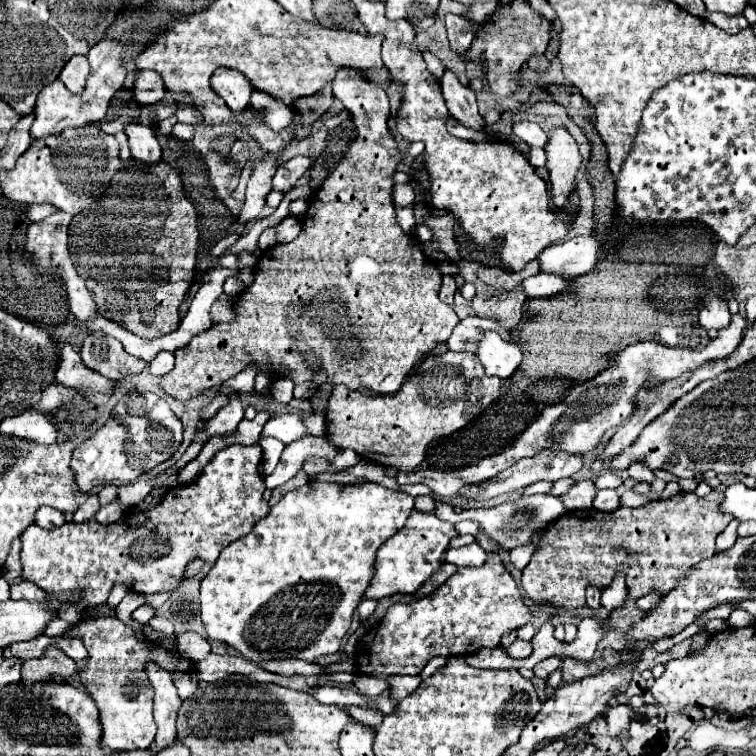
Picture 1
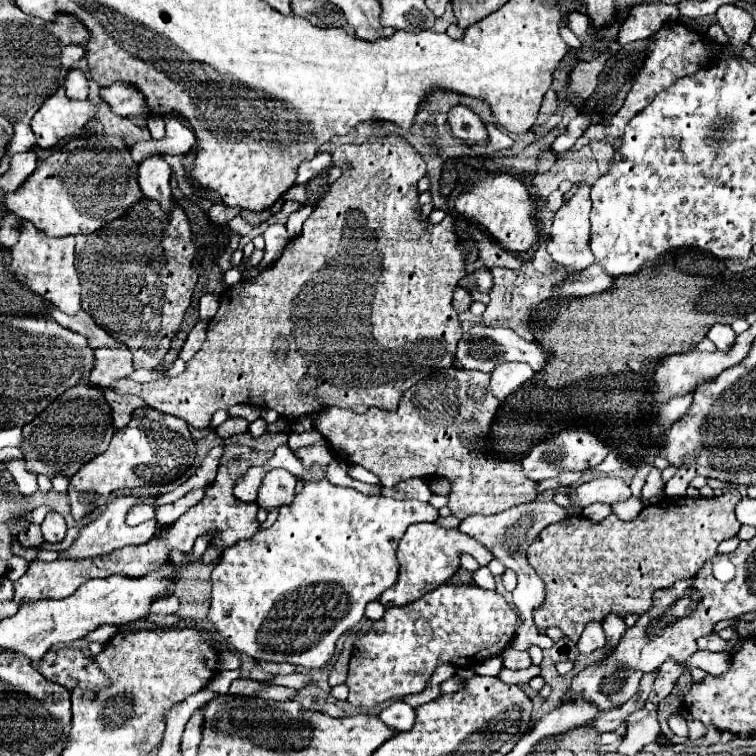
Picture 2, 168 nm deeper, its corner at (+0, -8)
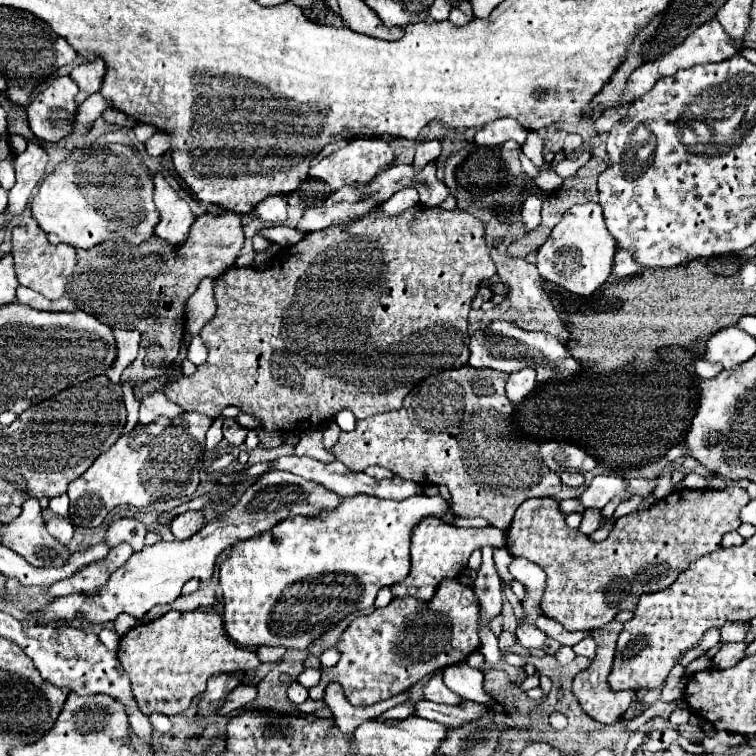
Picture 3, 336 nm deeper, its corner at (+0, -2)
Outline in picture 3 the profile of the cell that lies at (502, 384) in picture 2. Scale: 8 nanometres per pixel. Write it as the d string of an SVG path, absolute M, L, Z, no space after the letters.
M532 368L510 372L506 378L506 396L510 398L512 404L520 404L534 388L536 388L536 372L532 372Z

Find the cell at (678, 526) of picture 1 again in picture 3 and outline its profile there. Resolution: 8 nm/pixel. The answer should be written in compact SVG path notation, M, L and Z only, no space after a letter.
M728 486L724 490L676 490L654 502L648 510L618 518L610 536L602 542L594 542L578 528L566 526L566 516L556 510L554 498L530 498L516 510L514 522L506 530L508 550L512 556L524 556L536 562L546 572L546 592L542 598L544 616L560 622L568 632L590 632L612 622L618 612L634 610L642 594L668 588L678 572L686 570L696 558L718 550L722 536L730 530L738 530L742 524L740 510L748 500L748 492L740 486Z

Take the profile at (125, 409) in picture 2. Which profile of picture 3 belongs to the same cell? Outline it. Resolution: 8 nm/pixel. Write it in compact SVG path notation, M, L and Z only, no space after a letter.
M154 392L154 394L148 394L148 396L142 398L140 412L138 412L138 422L140 424L150 424L158 416L174 418L174 416L180 416L180 414L182 414L180 406L168 402L168 398L164 398L162 392Z

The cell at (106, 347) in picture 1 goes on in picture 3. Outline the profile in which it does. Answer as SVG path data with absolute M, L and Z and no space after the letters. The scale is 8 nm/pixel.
M114 330L116 338L116 360L114 364L106 370L106 378L112 384L120 382L122 370L136 358L138 354L138 344L140 344L140 334L136 330Z

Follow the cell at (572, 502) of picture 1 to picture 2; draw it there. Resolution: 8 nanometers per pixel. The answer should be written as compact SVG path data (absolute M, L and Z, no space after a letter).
M630 498L630 500L626 500L626 502L616 502L616 504L612 504L612 512L618 516L618 518L622 518L622 520L634 520L638 514L640 514L640 510L642 510L642 504L640 504L640 500L638 498Z

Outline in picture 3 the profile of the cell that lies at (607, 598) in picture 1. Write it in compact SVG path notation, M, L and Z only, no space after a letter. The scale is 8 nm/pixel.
M608 622L606 626L596 628L596 630L590 632L592 638L596 640L596 644L598 644L596 656L594 656L592 664L574 678L574 684L572 684L572 694L580 702L582 710L590 718L594 718L596 722L602 722L602 724L614 724L616 720L620 720L620 716L626 712L626 708L630 706L630 702L634 700L634 694L636 694L636 692L630 692L630 690L626 690L626 692L612 692L612 690L608 690L608 682L606 682L608 670L612 668L612 658L614 658L616 640L618 640L620 630L622 630L620 622Z

